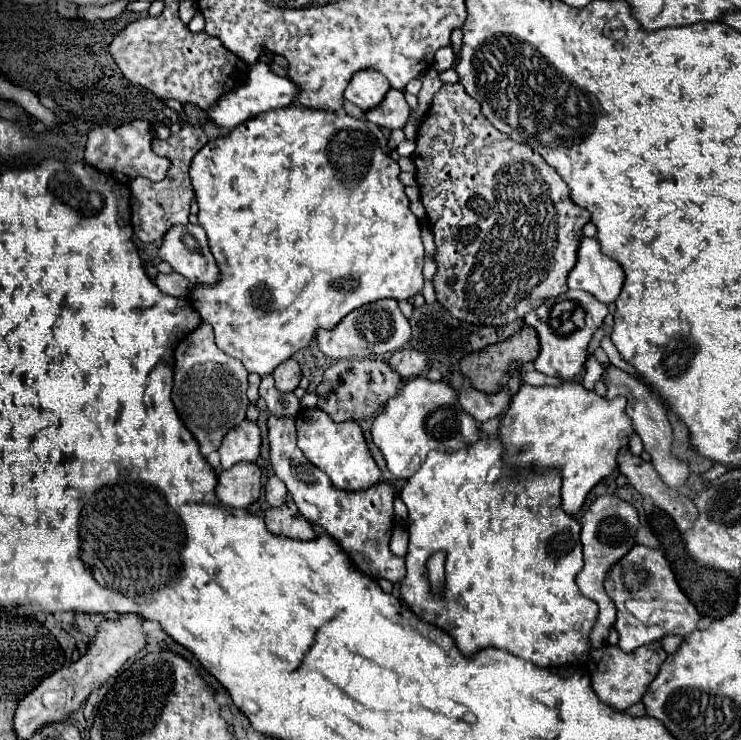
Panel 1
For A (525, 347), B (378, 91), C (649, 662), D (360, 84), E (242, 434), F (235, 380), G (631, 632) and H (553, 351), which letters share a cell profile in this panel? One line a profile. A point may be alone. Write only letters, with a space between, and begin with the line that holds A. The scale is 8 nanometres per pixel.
A
B D
C
E
F
G
H

